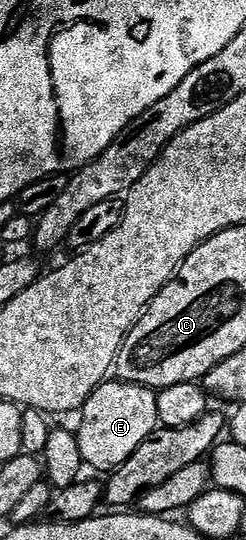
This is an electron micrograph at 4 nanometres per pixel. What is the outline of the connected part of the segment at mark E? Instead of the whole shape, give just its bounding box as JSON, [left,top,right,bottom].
[76,379,159,471]

